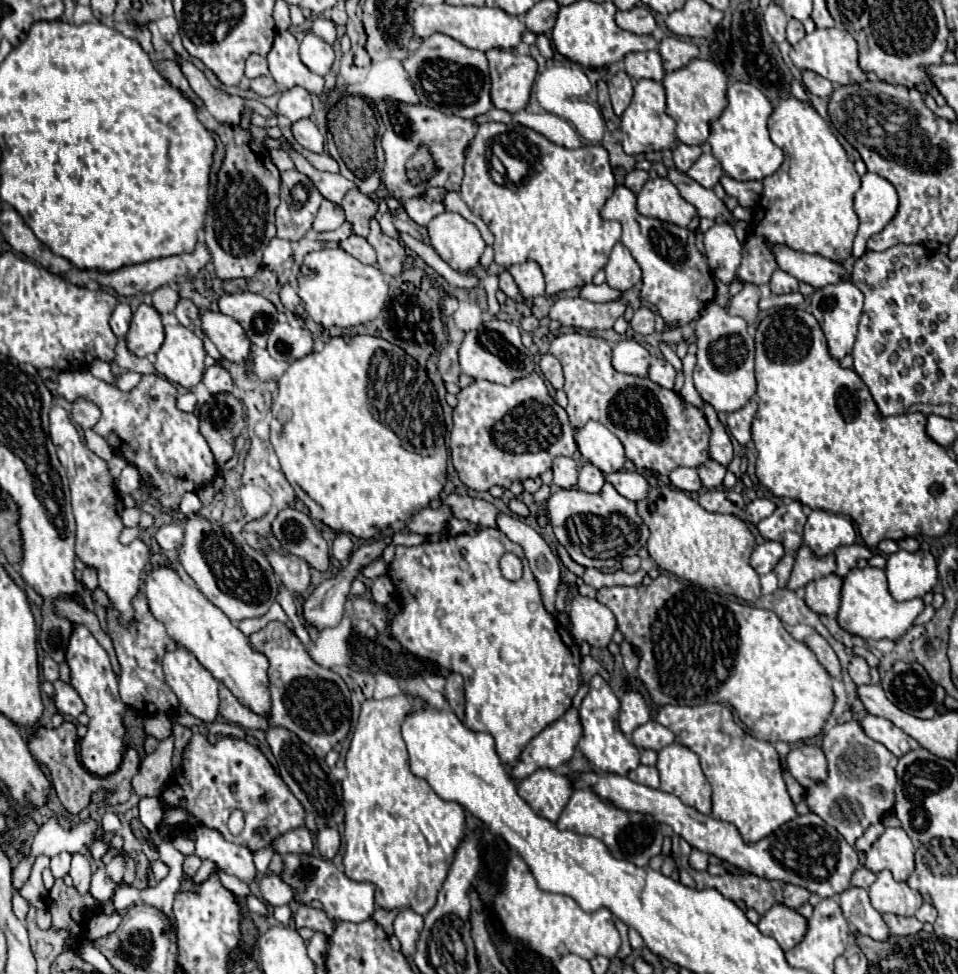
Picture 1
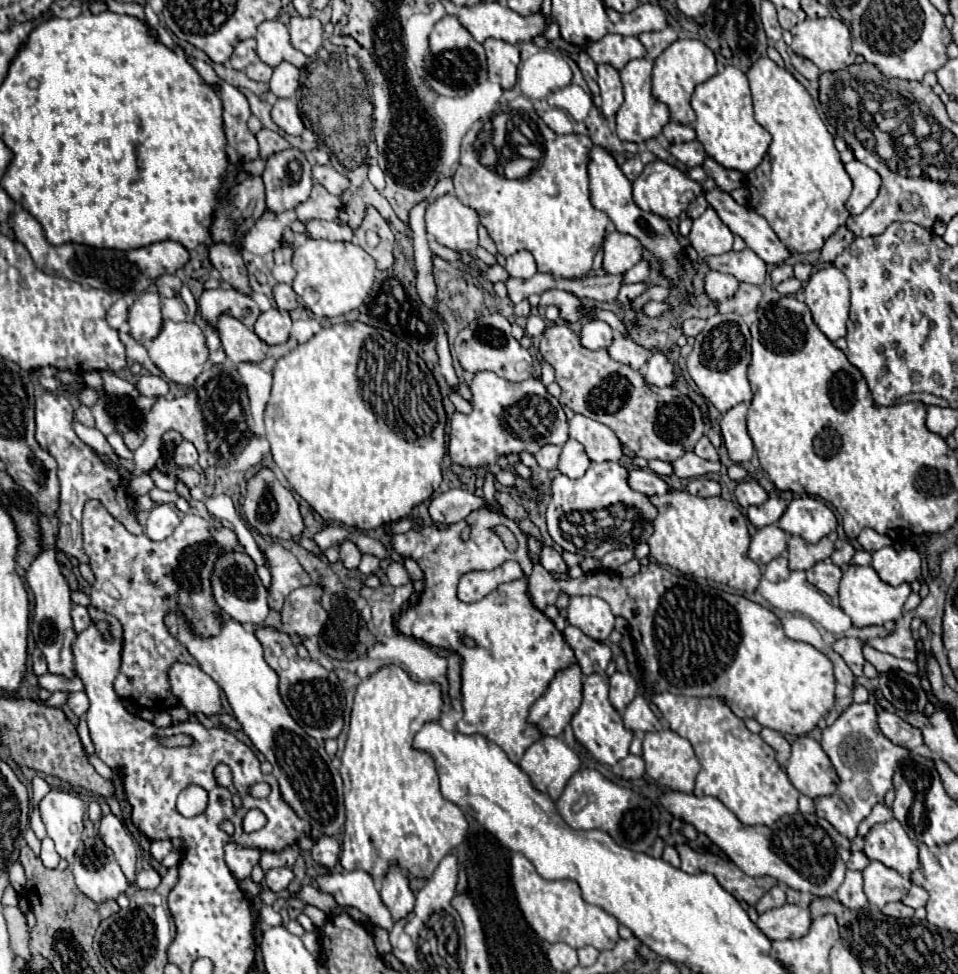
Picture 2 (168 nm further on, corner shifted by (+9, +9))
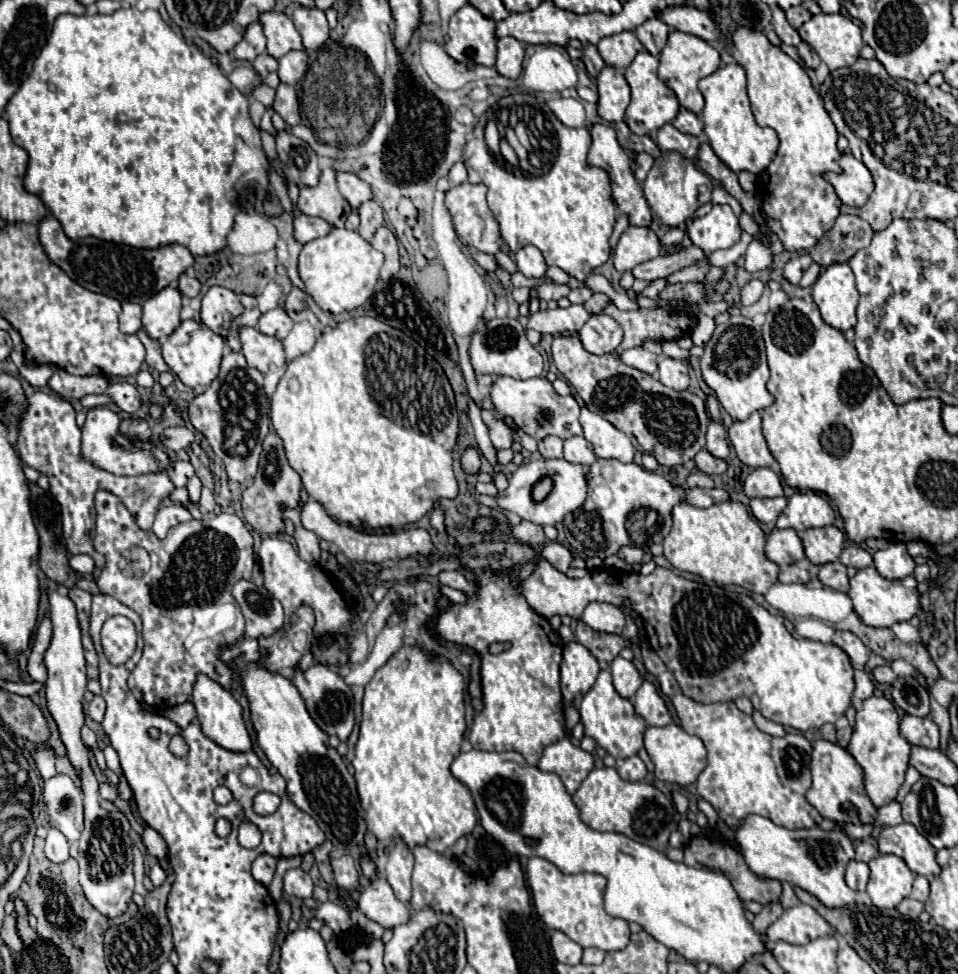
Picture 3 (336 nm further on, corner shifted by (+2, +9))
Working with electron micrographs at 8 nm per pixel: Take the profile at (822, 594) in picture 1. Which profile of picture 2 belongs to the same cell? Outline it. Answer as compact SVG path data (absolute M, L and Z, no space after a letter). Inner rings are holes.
M821 561L807 571L807 581L813 583L819 591L827 593L831 599L837 599L841 569L831 561Z

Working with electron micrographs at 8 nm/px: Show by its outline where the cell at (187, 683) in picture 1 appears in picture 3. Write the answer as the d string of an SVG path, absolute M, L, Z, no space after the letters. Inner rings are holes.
M198 675L194 689L192 689L192 703L196 707L196 717L198 717L198 721L202 725L202 733L206 737L210 737L214 743L218 743L220 747L230 749L230 751L250 751L252 749L248 729L242 721L242 707L230 695L230 691L220 687L220 683L216 683L214 679L208 679L208 675Z

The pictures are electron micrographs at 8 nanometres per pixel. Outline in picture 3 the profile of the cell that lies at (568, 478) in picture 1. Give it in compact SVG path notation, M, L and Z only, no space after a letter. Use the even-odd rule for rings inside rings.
M546 437L538 443L538 453L544 457L544 459L562 459L564 453L562 453L562 441L558 437Z

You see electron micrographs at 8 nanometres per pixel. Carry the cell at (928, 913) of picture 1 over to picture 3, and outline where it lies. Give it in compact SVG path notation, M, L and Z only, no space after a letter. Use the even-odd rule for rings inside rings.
M916 875L916 881L914 881L914 887L912 887L910 897L916 899L916 901L922 901L922 903L928 899L928 879L926 877Z

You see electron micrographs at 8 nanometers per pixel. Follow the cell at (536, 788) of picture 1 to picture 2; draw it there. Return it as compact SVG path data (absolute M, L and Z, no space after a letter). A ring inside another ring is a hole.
M545 735L525 751L519 767L539 791L557 801L571 775L581 767L581 759L561 739Z

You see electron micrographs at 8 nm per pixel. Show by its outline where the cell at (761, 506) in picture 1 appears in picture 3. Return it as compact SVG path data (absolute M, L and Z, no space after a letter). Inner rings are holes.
M768 467L754 469L744 479L744 493L748 497L780 497L780 495L784 495L780 477Z

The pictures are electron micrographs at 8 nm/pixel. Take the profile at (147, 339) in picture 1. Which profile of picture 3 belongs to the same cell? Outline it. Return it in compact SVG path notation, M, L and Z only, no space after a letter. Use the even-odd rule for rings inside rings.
M164 287L152 299L144 303L142 325L148 337L160 341L166 339L180 325L180 291L174 287Z

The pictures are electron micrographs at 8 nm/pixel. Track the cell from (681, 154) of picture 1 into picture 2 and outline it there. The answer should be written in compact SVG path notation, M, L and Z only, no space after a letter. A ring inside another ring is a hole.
M669 121L663 127L663 135L669 143L685 143L685 141L693 141L695 139L695 131L689 125L681 125L677 121Z

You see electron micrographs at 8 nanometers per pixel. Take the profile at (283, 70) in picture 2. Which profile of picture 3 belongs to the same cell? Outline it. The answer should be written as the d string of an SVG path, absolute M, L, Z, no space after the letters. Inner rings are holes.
M290 51L284 57L280 57L278 63L280 63L280 69L278 69L280 81L288 83L292 87L296 87L302 81L302 77L308 69L308 57L304 51Z

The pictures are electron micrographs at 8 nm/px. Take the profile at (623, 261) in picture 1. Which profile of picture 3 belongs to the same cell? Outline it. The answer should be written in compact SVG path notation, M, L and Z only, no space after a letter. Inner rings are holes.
M630 225L622 233L622 237L614 249L614 267L620 273L624 273L658 255L660 255L660 241L658 241L656 233L648 227Z

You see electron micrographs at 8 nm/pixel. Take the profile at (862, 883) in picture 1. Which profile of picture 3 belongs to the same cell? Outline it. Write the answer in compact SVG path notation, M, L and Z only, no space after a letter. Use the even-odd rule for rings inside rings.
M860 841L860 843L856 845L856 861L868 863L870 859L874 859L874 857L878 857L878 855L880 855L880 853L878 853L878 849L876 849L872 843Z

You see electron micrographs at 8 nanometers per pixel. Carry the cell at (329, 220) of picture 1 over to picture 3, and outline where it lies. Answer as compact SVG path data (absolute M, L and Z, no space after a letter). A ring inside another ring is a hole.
M324 169L320 175L320 183L316 187L302 187L298 209L304 215L322 217L334 227L344 227L346 217L350 215L348 201L338 193L336 179L332 169Z

